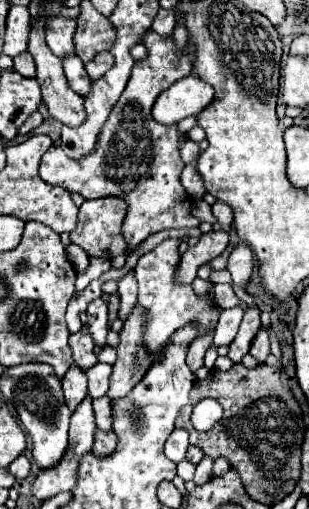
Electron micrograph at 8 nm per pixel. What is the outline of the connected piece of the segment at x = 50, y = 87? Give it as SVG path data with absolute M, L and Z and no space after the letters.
M36 18L34 24L32 24L32 32L30 32L30 44L28 44L28 52L34 56L36 60L36 68L38 68L38 76L36 80L40 82L42 86L42 98L48 106L48 112L52 118L60 120L62 124L66 126L80 126L82 120L86 118L86 112L84 112L84 100L66 84L66 76L64 76L64 70L62 70L62 62L58 60L58 56L54 56L50 52L50 48L46 46L46 40L44 40L44 20L42 18Z

